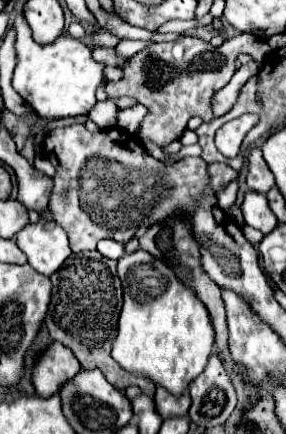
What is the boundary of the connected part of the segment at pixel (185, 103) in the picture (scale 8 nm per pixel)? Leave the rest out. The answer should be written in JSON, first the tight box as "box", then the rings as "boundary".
{"box":[104,34,270,146],"boundary":[[[254,34],[232,36],[224,40],[220,48],[214,48],[196,36],[182,36],[176,42],[150,44],[130,58],[130,64],[124,68],[124,78],[120,82],[106,82],[104,90],[110,98],[132,96],[144,104],[148,114],[140,124],[138,138],[142,142],[152,140],[158,146],[168,146],[184,134],[192,116],[200,116],[204,122],[214,118],[210,100],[214,90],[220,90],[230,82],[236,70],[238,54],[250,54],[256,62],[262,62],[266,54],[270,54],[270,46]]]}

